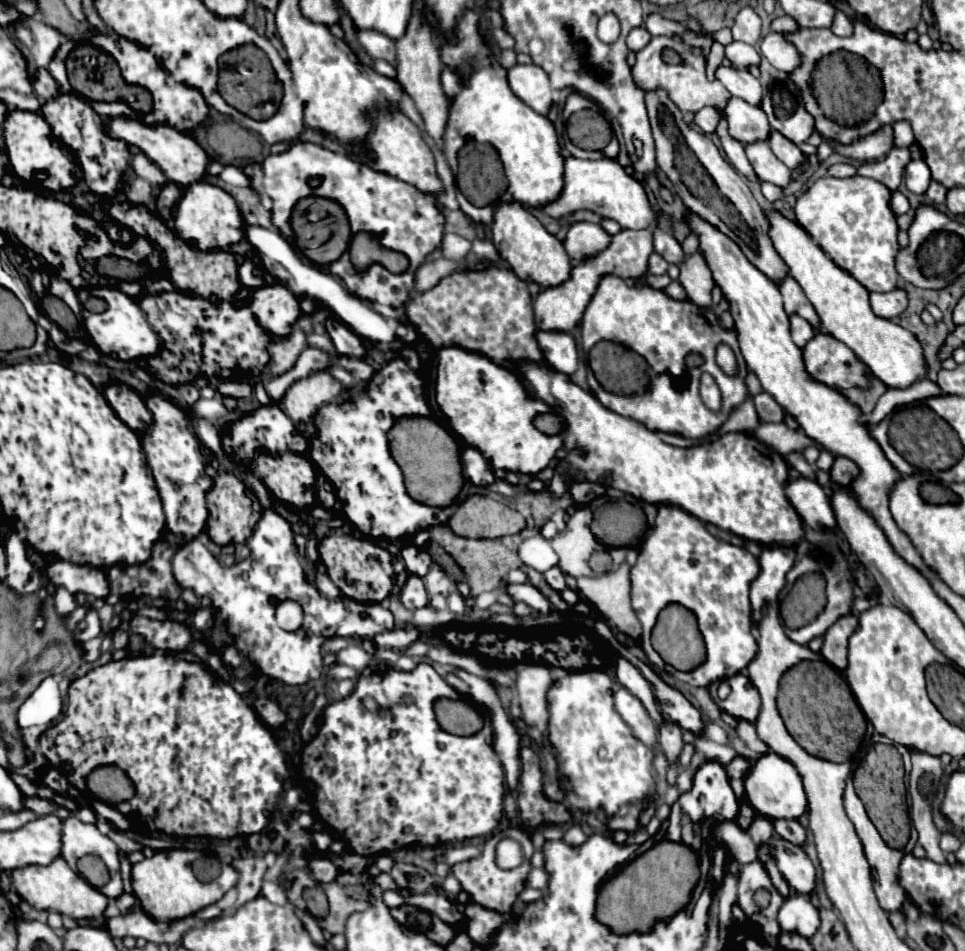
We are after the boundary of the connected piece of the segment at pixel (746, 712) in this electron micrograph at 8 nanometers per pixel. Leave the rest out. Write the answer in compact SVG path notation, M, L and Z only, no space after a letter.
M736 675L736 677L730 677L728 679L730 683L730 695L720 701L718 695L716 695L716 689L720 685L720 681L712 683L710 685L710 695L712 699L720 705L720 709L724 709L728 715L736 717L736 719L744 719L744 721L750 721L754 723L758 713L760 713L760 695L758 695L758 689L752 685L752 681L744 675Z

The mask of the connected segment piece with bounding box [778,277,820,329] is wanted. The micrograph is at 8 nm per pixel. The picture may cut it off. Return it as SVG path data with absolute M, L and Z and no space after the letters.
M786 277L782 283L780 283L780 293L784 297L784 309L788 315L800 315L804 317L814 329L820 329L820 317L818 313L814 311L814 307L810 305L810 301L806 299L804 291L800 289L800 285L792 279L792 277Z

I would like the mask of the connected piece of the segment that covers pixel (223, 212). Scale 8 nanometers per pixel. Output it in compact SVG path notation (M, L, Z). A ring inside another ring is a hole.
M196 181L184 189L180 201L176 203L174 225L184 241L204 251L226 249L244 237L244 221L236 201L226 191L206 181Z

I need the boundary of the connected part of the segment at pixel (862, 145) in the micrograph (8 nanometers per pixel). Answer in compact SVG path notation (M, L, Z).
M884 125L884 129L878 129L868 137L860 137L850 145L840 145L836 141L828 141L828 143L838 155L846 159L852 157L858 163L866 163L866 161L876 161L888 155L888 151L894 147L894 133L892 133L892 125Z

